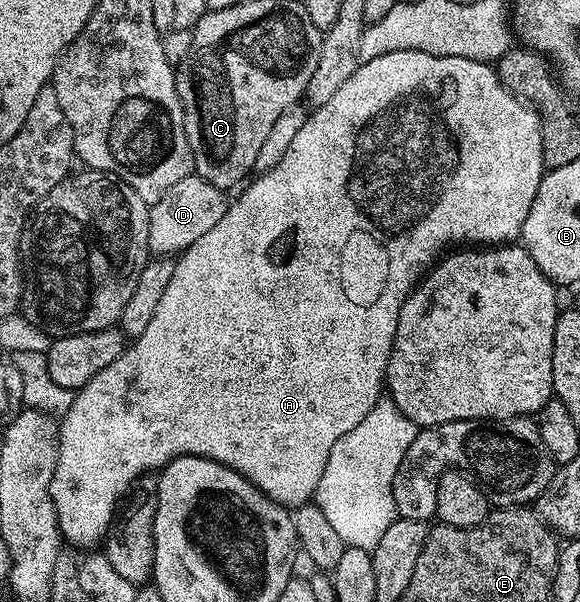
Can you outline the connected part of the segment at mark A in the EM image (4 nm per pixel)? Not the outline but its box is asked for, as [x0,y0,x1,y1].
[50,50,546,548]

